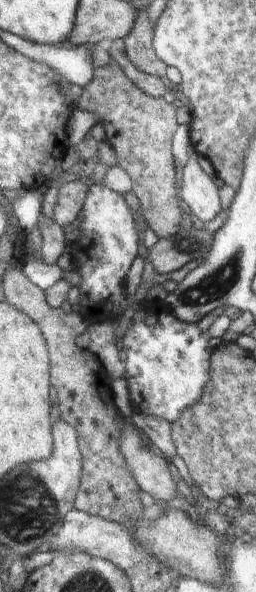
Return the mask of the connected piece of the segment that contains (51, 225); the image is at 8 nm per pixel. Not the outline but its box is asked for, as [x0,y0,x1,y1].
[38,212,71,265]

